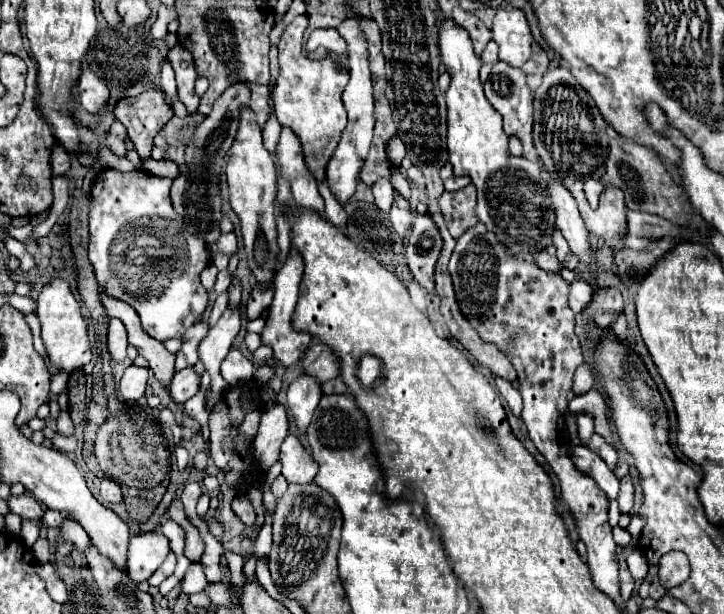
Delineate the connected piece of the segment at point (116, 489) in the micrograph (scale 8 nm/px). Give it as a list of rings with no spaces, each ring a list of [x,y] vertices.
[[[104,477],[102,483],[100,483],[100,495],[102,495],[102,499],[108,501],[108,503],[120,503],[120,501],[122,501],[120,485],[114,483],[114,479],[108,479],[108,477]]]

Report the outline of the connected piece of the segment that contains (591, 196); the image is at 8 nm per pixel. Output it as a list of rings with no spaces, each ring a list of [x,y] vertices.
[[[588,179],[586,181],[586,197],[590,203],[598,203],[598,197],[600,193],[604,191],[604,183],[598,181],[598,179]]]

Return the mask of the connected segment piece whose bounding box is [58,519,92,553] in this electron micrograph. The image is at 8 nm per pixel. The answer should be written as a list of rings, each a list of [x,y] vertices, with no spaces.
[[[66,519],[62,525],[60,525],[60,541],[62,543],[72,543],[80,553],[86,553],[90,549],[90,537],[86,535],[86,531],[76,523],[76,521],[70,521]]]

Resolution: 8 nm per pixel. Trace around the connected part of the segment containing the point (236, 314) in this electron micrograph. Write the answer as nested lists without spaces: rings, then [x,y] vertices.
[[[224,311],[220,321],[208,331],[208,335],[200,341],[198,353],[200,361],[206,367],[206,373],[210,377],[210,397],[206,403],[208,413],[214,409],[218,401],[222,401],[222,395],[226,393],[226,387],[230,387],[222,375],[220,375],[220,363],[232,349],[232,341],[236,339],[240,331],[240,311]]]

